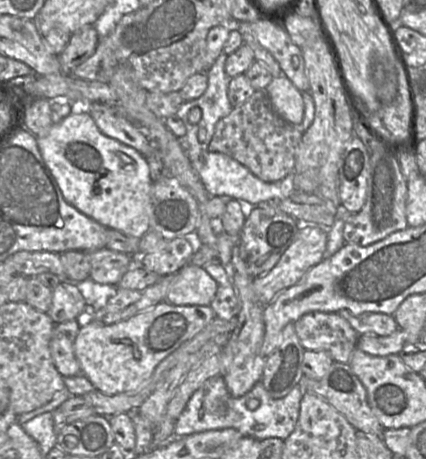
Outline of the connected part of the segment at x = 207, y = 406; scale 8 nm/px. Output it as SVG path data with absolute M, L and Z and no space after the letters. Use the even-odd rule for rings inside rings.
M217 375L206 380L192 394L175 423L173 435L175 437L184 437L208 430L233 428L243 436L250 436L260 441L267 438L285 440L296 427L300 403L304 393L306 391L296 385L285 397L274 399L260 381L245 395L232 397L227 389L223 375Z

